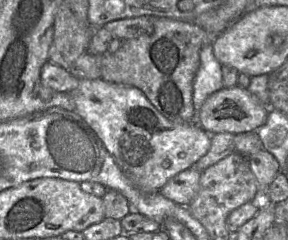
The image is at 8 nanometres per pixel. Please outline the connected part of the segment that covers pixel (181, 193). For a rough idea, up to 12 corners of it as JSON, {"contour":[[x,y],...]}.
{"contour":[[192,166],[171,177],[161,190],[188,207],[199,190],[201,173]]}

